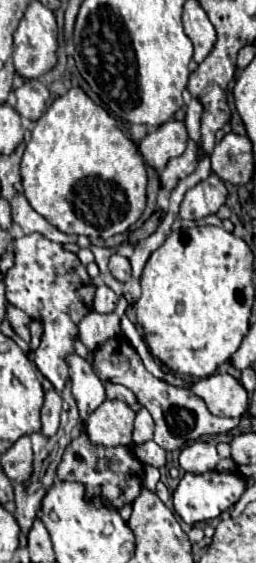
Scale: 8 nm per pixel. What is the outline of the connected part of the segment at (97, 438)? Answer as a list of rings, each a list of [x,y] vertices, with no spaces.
[[[123,401],[101,403],[87,419],[87,435],[93,443],[105,447],[129,445],[133,433],[135,411]]]

